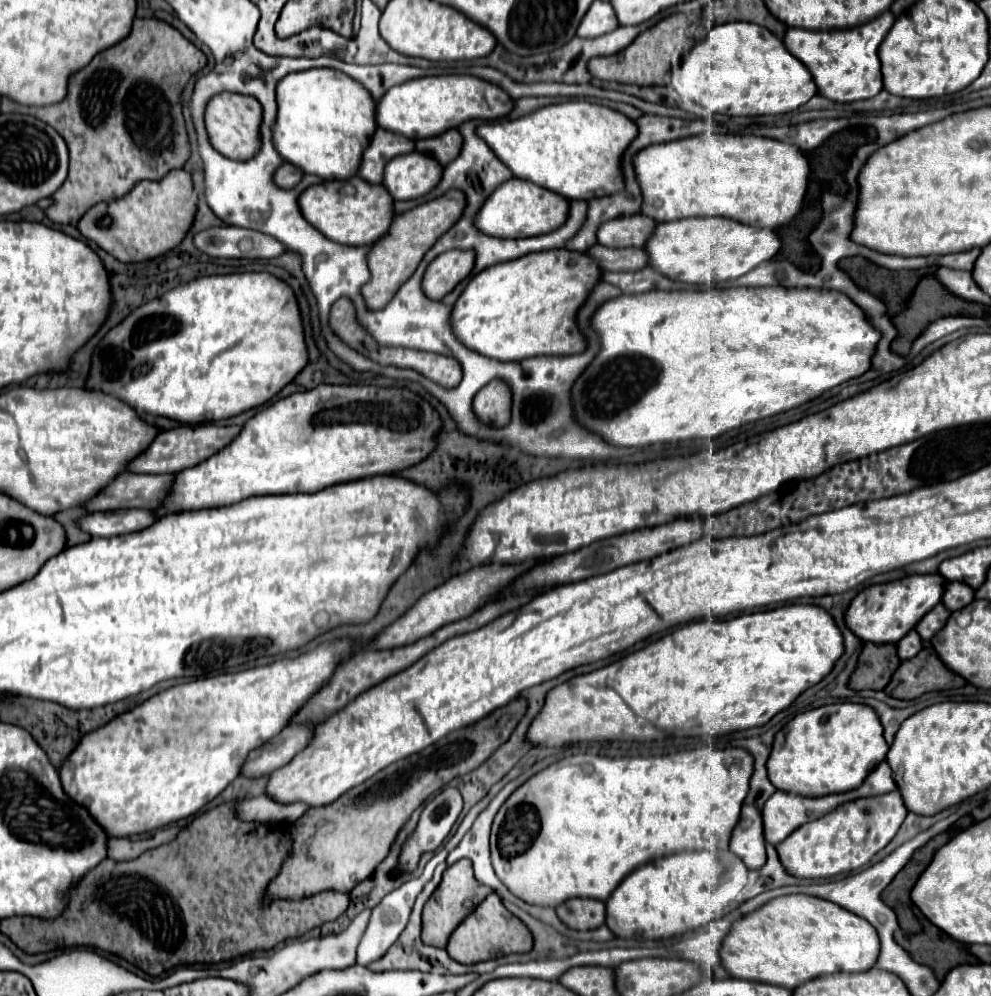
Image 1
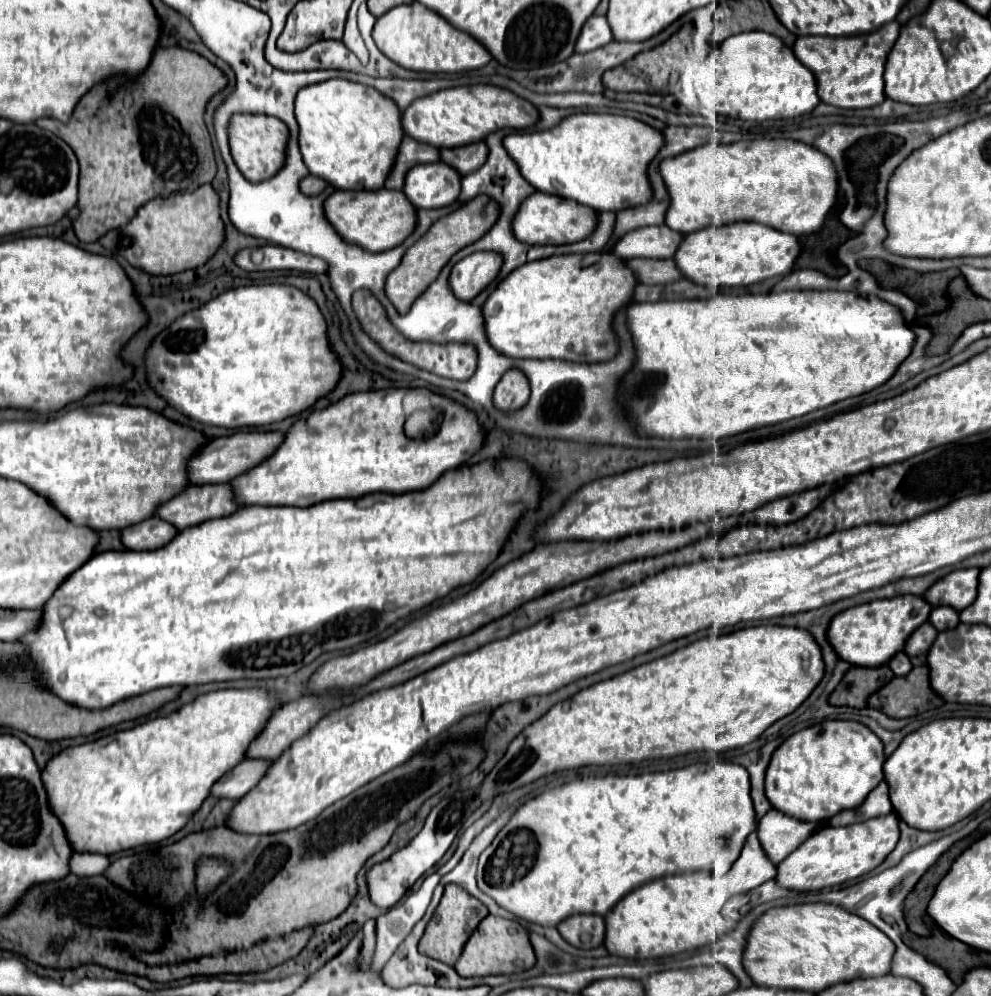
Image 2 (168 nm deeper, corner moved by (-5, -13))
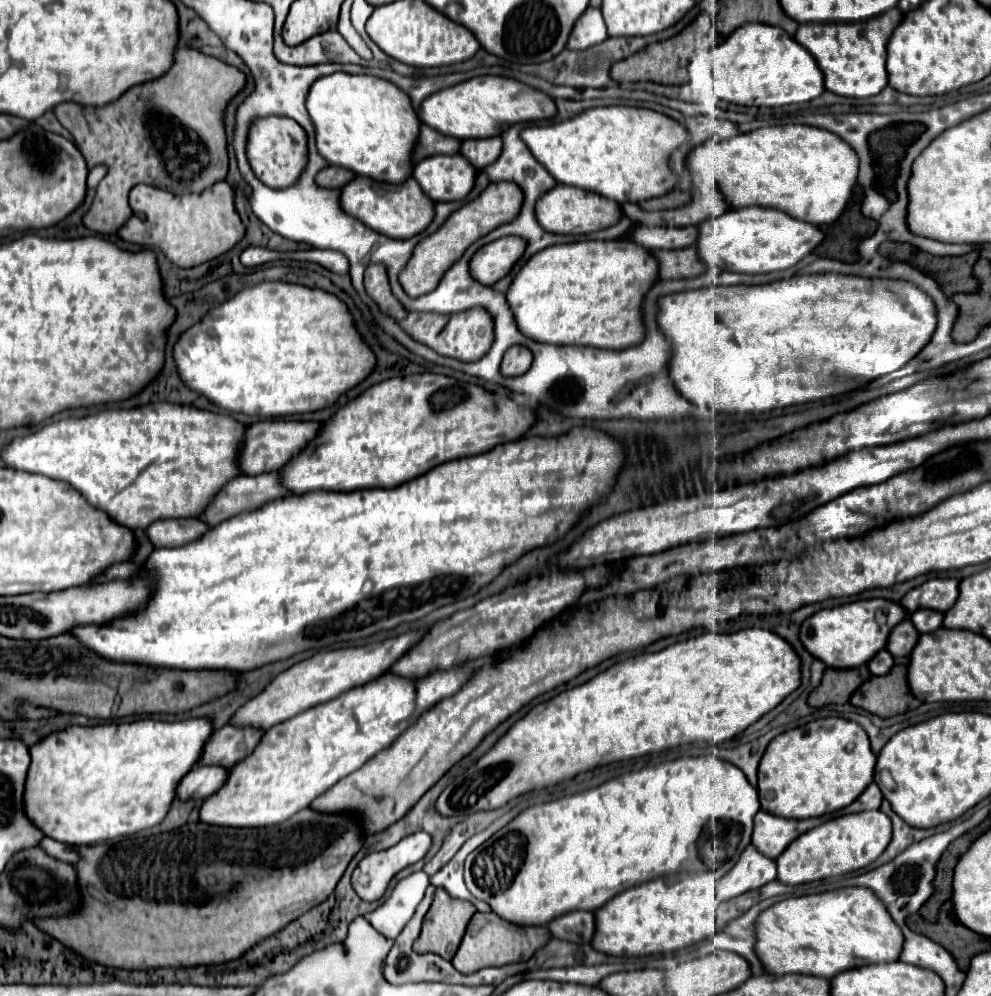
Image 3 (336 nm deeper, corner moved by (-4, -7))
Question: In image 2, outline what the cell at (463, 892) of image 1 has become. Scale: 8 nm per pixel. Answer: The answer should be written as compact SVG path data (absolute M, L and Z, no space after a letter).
M447 884L445 886L445 894L431 918L431 922L427 924L427 930L419 942L419 952L439 960L439 962L447 962L447 966L453 966L465 946L465 942L469 940L469 936L473 934L473 930L477 928L477 924L489 914L489 910L485 908L483 902L479 902L475 896L471 896L467 890L463 890L459 884Z

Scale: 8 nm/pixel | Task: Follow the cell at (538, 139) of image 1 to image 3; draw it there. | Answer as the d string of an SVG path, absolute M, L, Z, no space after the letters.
M634 106L590 108L564 122L522 130L530 152L560 184L596 192L620 204L664 196L676 186L670 158L686 136L686 128L674 118Z

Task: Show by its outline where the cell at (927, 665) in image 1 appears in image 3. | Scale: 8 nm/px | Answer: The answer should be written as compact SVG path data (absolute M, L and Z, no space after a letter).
M894 666L890 674L872 676L850 696L850 704L880 718L890 718L908 710L914 696L906 684L906 666Z

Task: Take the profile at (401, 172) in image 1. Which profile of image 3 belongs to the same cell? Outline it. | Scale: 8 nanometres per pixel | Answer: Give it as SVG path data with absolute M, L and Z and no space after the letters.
M430 156L416 164L414 178L434 202L464 200L474 188L476 168L464 156Z

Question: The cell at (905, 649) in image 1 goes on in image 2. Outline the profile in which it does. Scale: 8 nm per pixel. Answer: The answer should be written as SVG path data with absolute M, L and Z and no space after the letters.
M905 652L895 654L895 658L891 658L889 666L891 666L891 670L895 672L895 676L905 676L905 674L909 674L911 668L913 668L913 664L911 664L911 660L909 660L909 656L907 656Z

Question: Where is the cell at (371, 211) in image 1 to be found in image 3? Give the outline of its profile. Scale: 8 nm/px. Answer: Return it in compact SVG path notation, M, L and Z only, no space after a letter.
M358 176L350 184L346 184L346 188L342 188L342 208L350 216L364 222L368 228L400 240L412 238L422 230L426 230L426 226L434 220L434 214L436 214L434 202L422 192L422 188L418 188L418 182L414 178L396 186L396 184L382 184L382 182Z

